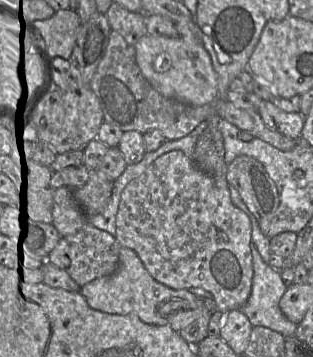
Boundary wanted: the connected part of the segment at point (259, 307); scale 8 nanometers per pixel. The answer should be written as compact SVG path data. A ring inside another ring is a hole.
M253 241L250 248L253 262L252 287L247 302L240 310L253 326L267 327L285 338L294 336L297 324L291 322L279 307L280 299L288 286L280 276L280 271L262 259Z

